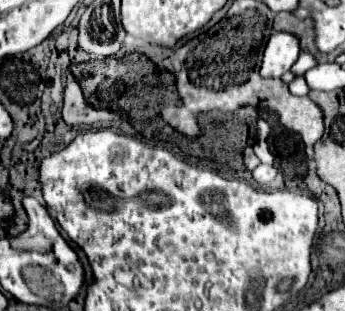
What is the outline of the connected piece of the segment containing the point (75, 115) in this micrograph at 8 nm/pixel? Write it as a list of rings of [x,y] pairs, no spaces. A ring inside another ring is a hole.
[[[68,80],[64,88],[64,108],[62,108],[62,118],[66,124],[80,126],[80,124],[96,124],[100,122],[100,114],[86,104],[82,90],[76,80]]]

